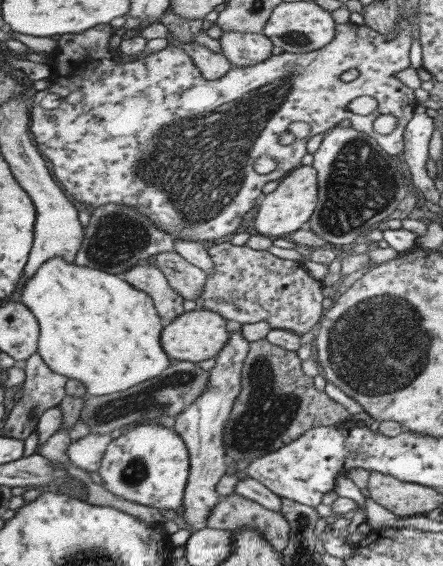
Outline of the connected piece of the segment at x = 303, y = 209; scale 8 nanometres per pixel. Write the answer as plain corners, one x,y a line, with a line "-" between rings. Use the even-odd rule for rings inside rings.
299,165
280,178
277,187
262,195
253,218
253,227
263,236
281,237
304,227
316,206
317,197
316,171
313,166

